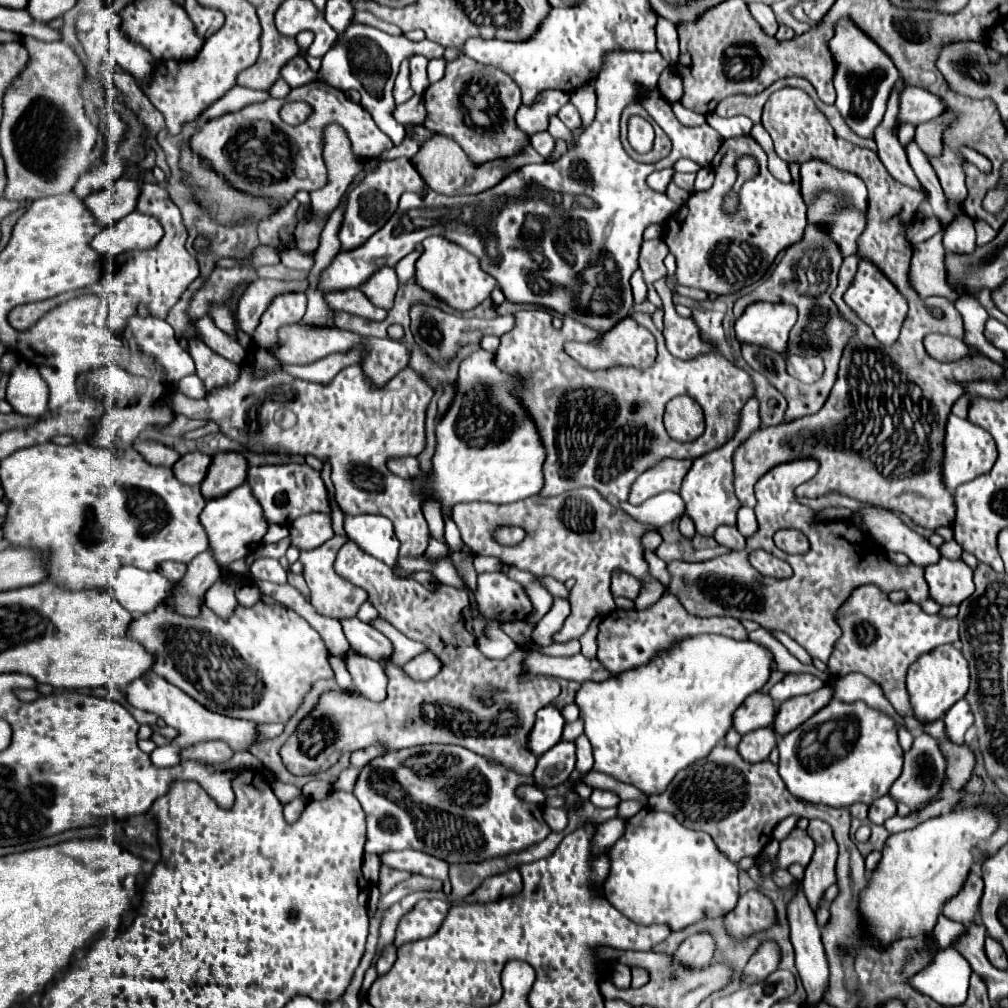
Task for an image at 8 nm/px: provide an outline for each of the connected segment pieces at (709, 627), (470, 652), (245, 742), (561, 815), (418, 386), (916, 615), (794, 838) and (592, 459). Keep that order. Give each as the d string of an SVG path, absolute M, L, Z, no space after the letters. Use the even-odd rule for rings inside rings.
M664 592L664 596L650 606L648 610L614 610L604 616L604 620L598 626L598 658L608 666L608 670L622 672L636 668L640 664L646 664L652 660L652 656L660 650L670 648L674 642L698 636L698 634L722 634L728 638L748 638L744 626L736 618L700 618L692 616L684 610L684 606L678 602L678 598L670 592Z
M354 542L340 550L336 570L352 584L364 586L378 614L410 640L428 641L430 652L442 662L442 670L432 680L416 682L400 666L384 660L388 696L382 702L372 702L360 692L324 692L312 712L302 718L294 734L280 748L288 772L296 776L316 774L334 766L342 752L368 746L400 750L418 744L458 744L520 774L532 774L538 758L528 750L528 736L534 728L536 712L560 694L560 684L544 676L526 678L524 660L530 650L546 656L574 656L580 652L580 640L544 648L530 642L524 648L518 646L504 660L490 660L478 650L476 636L464 626L462 610L470 604L466 590L440 584L436 590L429 591L416 580L400 580L386 564L366 556ZM488 696L492 696L490 706L484 704Z
M148 670L144 676L128 682L120 690L126 696L130 706L134 706L138 710L144 710L144 712L156 714L168 726L174 726L180 732L180 736L176 740L172 740L170 746L158 748L158 750L154 750L150 754L150 758L152 758L152 762L156 766L176 766L180 762L180 750L190 746L190 744L202 742L202 740L224 740L224 742L228 742L234 748L234 752L246 750L252 742L258 740L254 722L236 722L234 718L224 718L220 714L212 714L210 710L204 710L204 706L200 706L196 700L188 698L188 694L178 690L176 686L172 686L170 682L166 682L164 678L160 678L152 670Z
M545 806L543 818L550 826L552 832L561 832L568 824L568 808L554 808Z
M258 348L248 354L248 360L240 364L240 376L236 382L214 388L204 400L194 400L194 418L206 418L220 426L222 434L232 440L244 442L256 452L292 452L312 454L316 458L328 458L332 464L332 482L336 484L336 502L344 514L380 514L392 520L396 536L402 540L402 556L420 556L428 548L430 530L420 510L420 498L414 492L412 480L404 480L388 470L390 458L418 456L426 448L426 406L434 396L432 384L422 380L412 368L402 370L384 386L374 386L360 366L342 368L328 384L314 384L300 380L282 370L282 362L274 358L266 348Z
M866 584L856 588L848 602L840 608L838 622L842 626L842 636L834 644L828 660L828 672L832 676L846 676L850 672L868 676L882 688L884 696L894 706L900 718L916 718L906 690L908 666L920 654L934 650L936 646L956 642L960 638L958 618L942 618L938 614L930 616L914 602L894 604L878 586Z
M794 828L784 840L780 840L780 850L776 856L776 866L778 868L788 868L790 864L802 864L808 866L810 858L814 854L814 842L808 836L806 830Z
M520 310L516 316L516 328L512 334L504 334L500 338L500 348L495 355L495 364L501 370L521 376L524 382L520 390L522 405L530 410L532 418L536 420L536 426L540 430L540 436L544 438L544 448L548 452L544 462L544 490L540 496L558 496L564 490L574 490L582 486L596 488L604 498L626 502L632 484L640 474L656 466L660 460L666 458L698 458L706 452L712 452L726 444L738 430L740 422L740 410L746 404L746 400L754 394L754 382L750 374L742 368L738 368L734 362L720 356L696 356L692 360L680 360L672 356L666 350L662 332L654 326L652 316L648 312L640 312L640 324L644 324L656 338L658 344L658 358L656 364L648 370L636 370L636 368L616 368L616 370L604 370L604 372L590 372L582 368L576 360L572 360L564 352L564 344L578 340L578 342L590 342L598 334L584 326L582 322L576 322L570 316L564 316L564 326L556 330L552 326L552 314L548 310ZM676 396L690 396L704 408L706 416L706 430L700 438L692 442L676 442L668 436L662 416L666 404Z

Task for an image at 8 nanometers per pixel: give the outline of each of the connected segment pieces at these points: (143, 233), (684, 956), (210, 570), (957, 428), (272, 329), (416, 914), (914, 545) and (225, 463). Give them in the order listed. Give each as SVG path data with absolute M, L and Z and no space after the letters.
M134 210L132 214L118 220L114 226L100 230L90 246L100 254L122 254L128 250L148 250L154 248L164 236L162 224L148 214Z
M708 932L688 936L674 952L674 958L678 962L684 962L686 966L708 966L712 962L712 956L714 956L714 938Z
M206 550L188 564L186 576L176 584L176 588L172 588L166 602L176 606L180 614L196 616L202 604L202 596L220 576L222 576L222 570L214 560L212 550Z
M950 414L948 418L948 426L946 426L946 440L944 440L944 484L948 486L948 490L956 490L960 484L982 476L984 472L988 472L996 458L998 458L998 450L996 450L996 442L994 438L980 426L972 424L970 420L962 420L954 414Z
M304 292L278 294L260 318L260 324L254 332L254 342L270 348L276 346L278 330L286 324L298 324L304 318L306 308L307 297Z
M420 900L400 922L394 936L394 946L400 948L420 938L430 938L438 932L450 910L448 900Z
M874 506L858 508L858 516L868 526L870 536L886 546L888 552L904 552L914 564L928 566L940 558L940 550L928 542L928 538L910 530L898 514Z
M218 452L212 458L208 476L202 482L202 494L206 500L228 494L246 482L248 460L240 452Z

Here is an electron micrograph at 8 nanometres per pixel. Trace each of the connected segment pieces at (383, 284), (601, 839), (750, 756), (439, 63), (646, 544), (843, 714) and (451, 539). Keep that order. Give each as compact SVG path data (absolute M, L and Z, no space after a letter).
M387 266L380 269L360 289L374 306L390 312L392 304L394 304L394 294L396 294L395 269Z
M612 818L612 820L602 822L598 826L596 838L592 840L592 848L596 852L604 852L606 848L610 848L624 834L624 828L626 828L626 822L622 818Z
M772 726L760 728L744 734L738 750L746 762L764 762L770 756L776 742L778 742L778 734L774 732Z
M444 58L430 60L430 64L428 64L428 78L430 78L430 82L438 82L444 76L444 68L446 68L446 60Z
M649 531L642 537L642 546L646 551L653 551L658 548L663 539L657 531Z
M834 698L828 706L824 706L824 710L816 712L810 720L806 720L780 740L780 776L792 794L808 802L820 802L836 808L848 808L856 802L872 804L874 800L888 794L892 782L900 776L904 764L904 752L898 744L896 726L896 718L888 716L882 710L870 708L864 702L846 704Z
M444 516L443 518L446 526L444 533L446 543L452 551L460 550L463 542L458 527L456 527L454 521L450 519L452 518L451 516Z

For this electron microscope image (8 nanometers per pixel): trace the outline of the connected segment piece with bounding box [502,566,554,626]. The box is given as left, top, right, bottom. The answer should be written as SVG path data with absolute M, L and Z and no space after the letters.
M504 566L502 572L506 572L512 580L516 580L516 582L520 582L520 584L524 586L524 590L526 590L530 602L532 602L532 612L530 612L524 620L526 620L528 624L536 626L538 620L550 610L550 606L552 606L552 602L554 602L552 594L550 594L550 592L544 588L544 584L542 584L534 574L530 574L530 572L516 570L514 566Z

